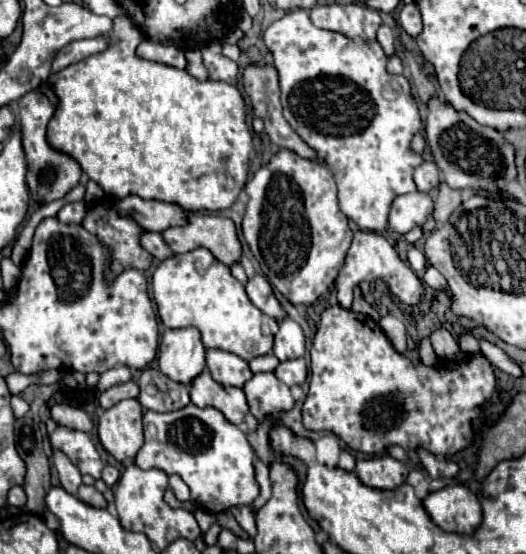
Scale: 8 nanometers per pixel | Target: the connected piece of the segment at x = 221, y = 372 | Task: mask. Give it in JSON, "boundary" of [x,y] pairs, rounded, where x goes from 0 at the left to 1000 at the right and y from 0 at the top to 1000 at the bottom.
{"boundary":[[[395,632],[392,635],[392,657],[411,690],[422,697],[449,697],[460,700],[471,682],[479,682],[479,668],[471,664],[471,653],[456,643],[426,632]]]}

